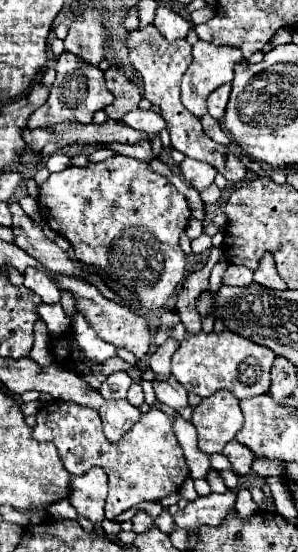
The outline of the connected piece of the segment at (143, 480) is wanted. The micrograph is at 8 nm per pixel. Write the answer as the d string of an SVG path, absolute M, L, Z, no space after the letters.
M50 401L36 413L36 425L32 431L36 441L50 441L56 445L66 471L72 475L82 475L92 467L102 467L106 471L110 485L106 519L110 521L140 501L160 501L162 497L180 491L190 475L182 447L172 431L172 419L160 409L148 411L118 443L110 443L102 433L98 411L70 401Z

